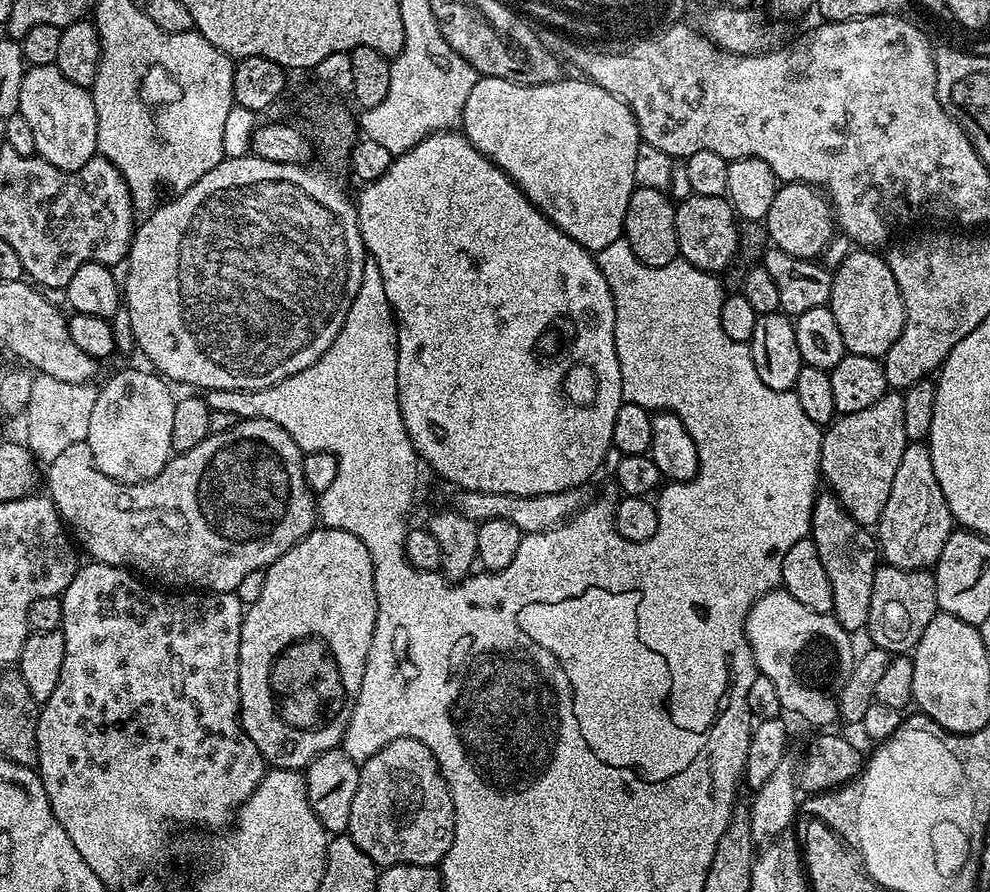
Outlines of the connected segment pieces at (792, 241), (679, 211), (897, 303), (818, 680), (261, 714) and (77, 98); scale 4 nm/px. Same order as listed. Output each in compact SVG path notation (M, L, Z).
M781 183L774 194L774 203L770 205L766 217L768 239L773 245L786 254L794 254L794 258L816 260L819 252L832 240L834 217L832 205L827 196L810 184Z
M688 194L684 201L676 204L676 237L680 247L680 256L704 272L713 274L723 273L723 268L731 260L737 259L736 247L738 246L738 217L724 196L698 196Z
M852 250L848 257L832 272L832 298L830 307L834 319L838 321L838 330L842 330L842 342L845 353L854 356L875 356L883 358L898 342L898 334L902 334L904 325L904 303L898 290L898 282L894 282L894 274L890 274L890 266L883 255L872 250Z
M783 587L764 592L756 599L744 620L744 629L756 671L774 682L781 709L785 713L793 712L794 715L801 716L808 724L832 726L832 723L837 723L838 698L842 694L842 686L846 686L846 678L850 678L850 670L856 664L858 655L857 649L852 649L853 637L849 632L829 613L802 606L802 602L798 602L794 594L784 591Z
M317 527L303 536L296 545L282 558L269 564L264 572L266 586L262 586L262 598L258 602L247 605L242 622L242 638L240 639L240 724L244 733L258 746L265 761L273 768L307 769L308 763L318 754L331 748L341 747L346 726L352 717L352 711L358 698L358 690L362 686L362 678L366 670L366 658L370 650L370 642L374 638L374 626L378 614L378 598L376 597L376 579L372 569L370 550L362 546L362 542L354 534L337 528Z
M33 64L25 71L18 115L34 129L36 155L46 162L73 172L97 155L98 118L91 91L70 82L55 64Z

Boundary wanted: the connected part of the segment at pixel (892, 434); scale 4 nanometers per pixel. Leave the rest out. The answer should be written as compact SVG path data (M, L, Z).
M889 390L884 393L878 402L874 402L874 406L866 406L866 410L854 410L854 414L840 414L831 424L823 429L824 437L822 438L822 450L820 451L820 475L827 491L837 496L842 502L842 506L858 523L865 526L879 525L880 515L886 506L886 498L890 498L890 486L894 486L894 474L898 471L898 462L902 462L902 454L906 450L906 446L910 442L906 434L906 417L902 414L902 406L904 405L904 397L899 391Z

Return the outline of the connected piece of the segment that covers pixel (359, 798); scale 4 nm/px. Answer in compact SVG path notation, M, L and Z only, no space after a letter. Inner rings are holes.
M398 738L360 764L358 790L350 806L347 835L380 868L395 864L439 865L454 842L454 802L434 754L421 740Z

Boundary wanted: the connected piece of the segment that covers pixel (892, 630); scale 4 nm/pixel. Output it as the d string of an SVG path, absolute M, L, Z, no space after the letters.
M885 563L877 567L874 590L870 590L870 618L866 629L866 635L875 647L890 654L911 653L937 614L936 578L931 571L906 570Z

